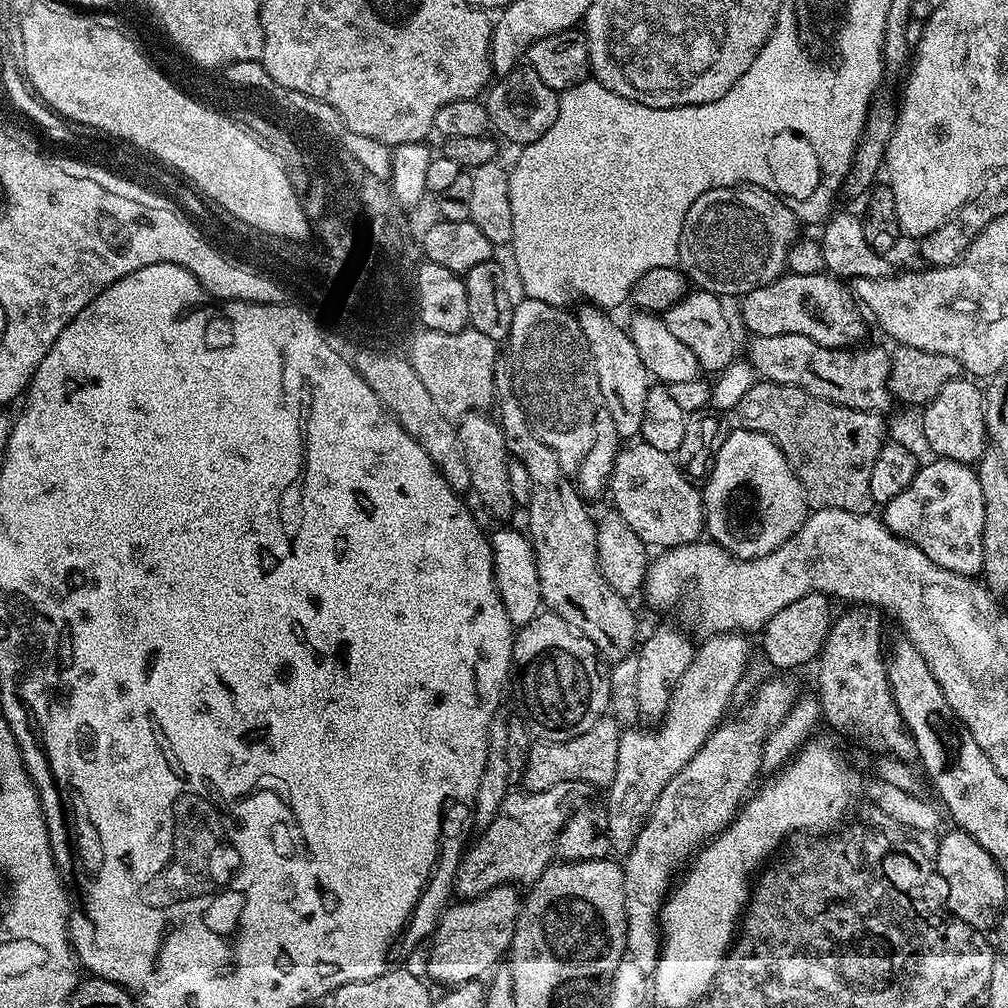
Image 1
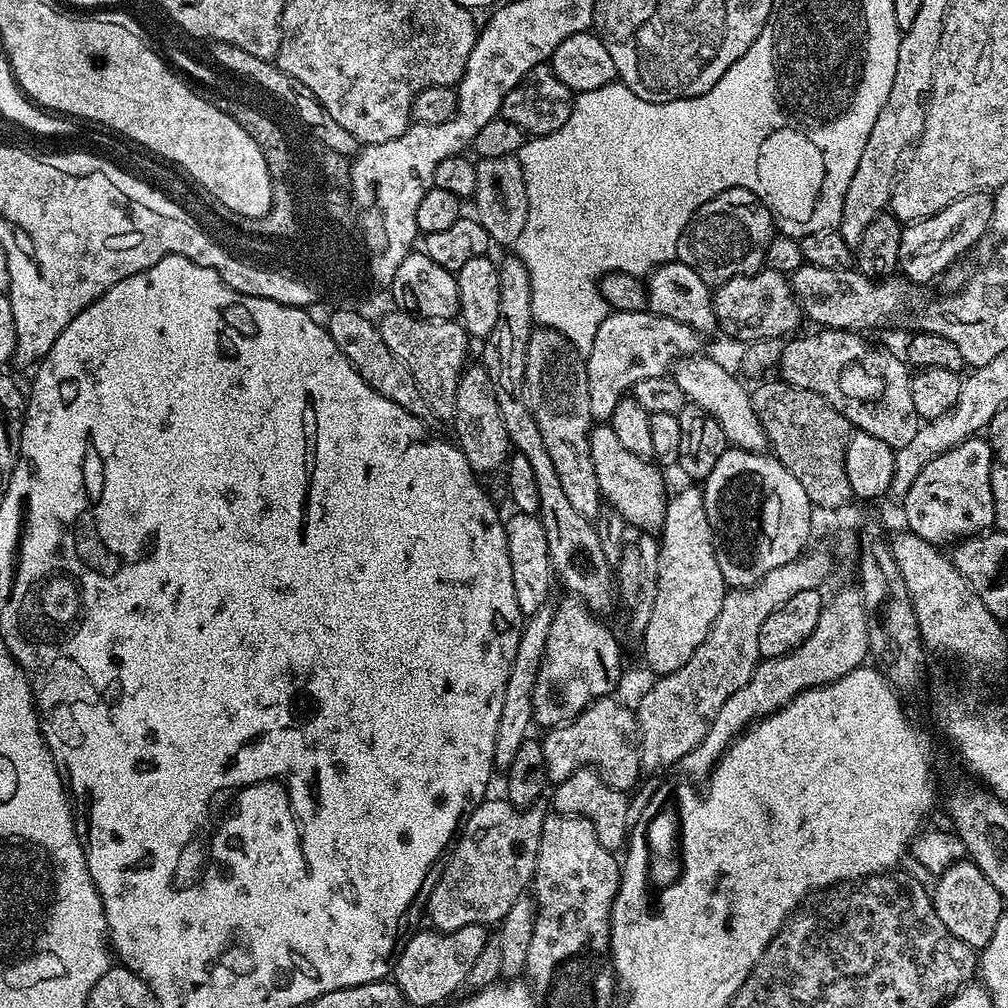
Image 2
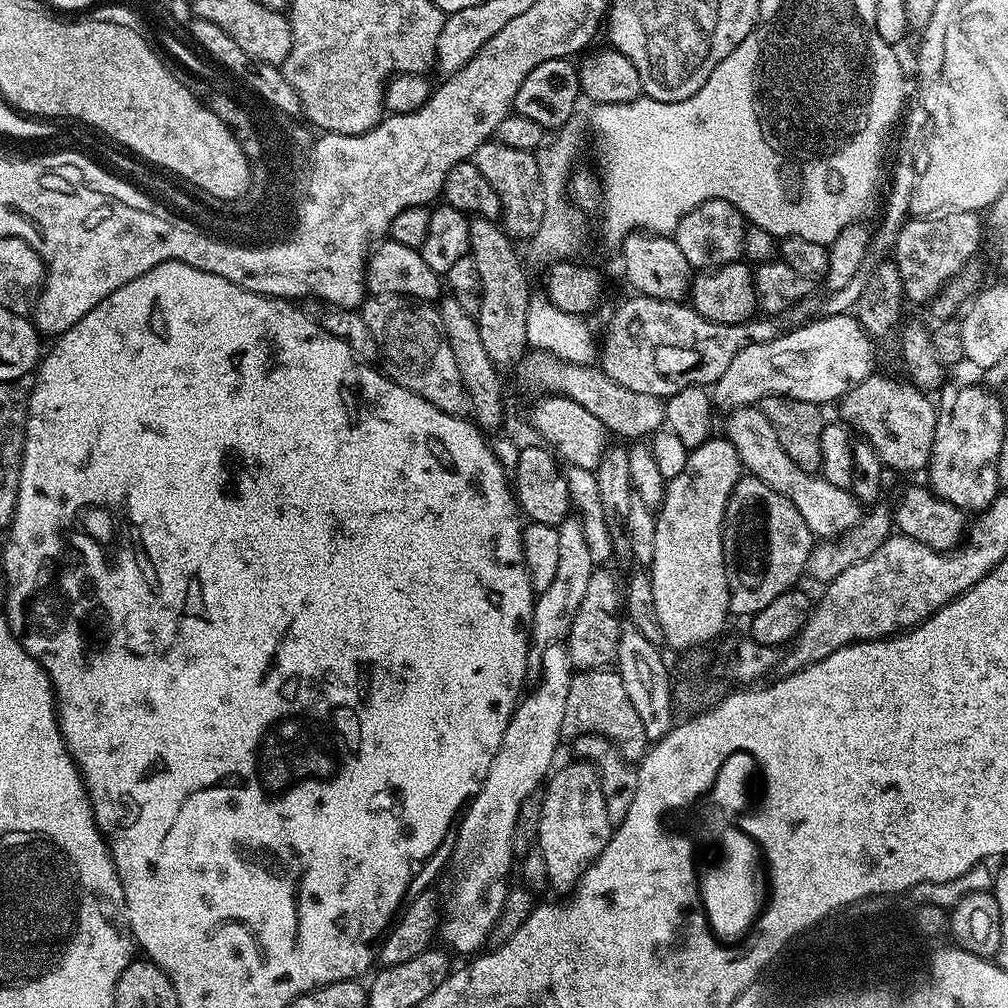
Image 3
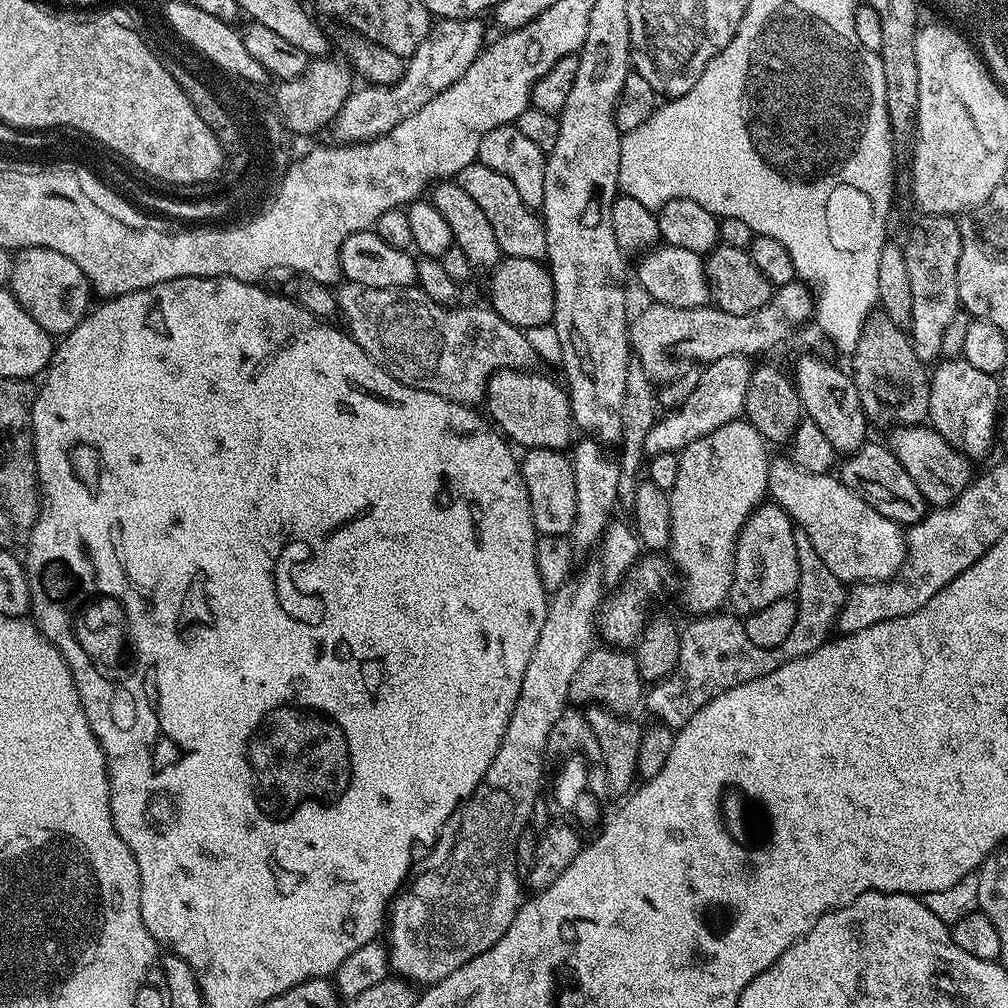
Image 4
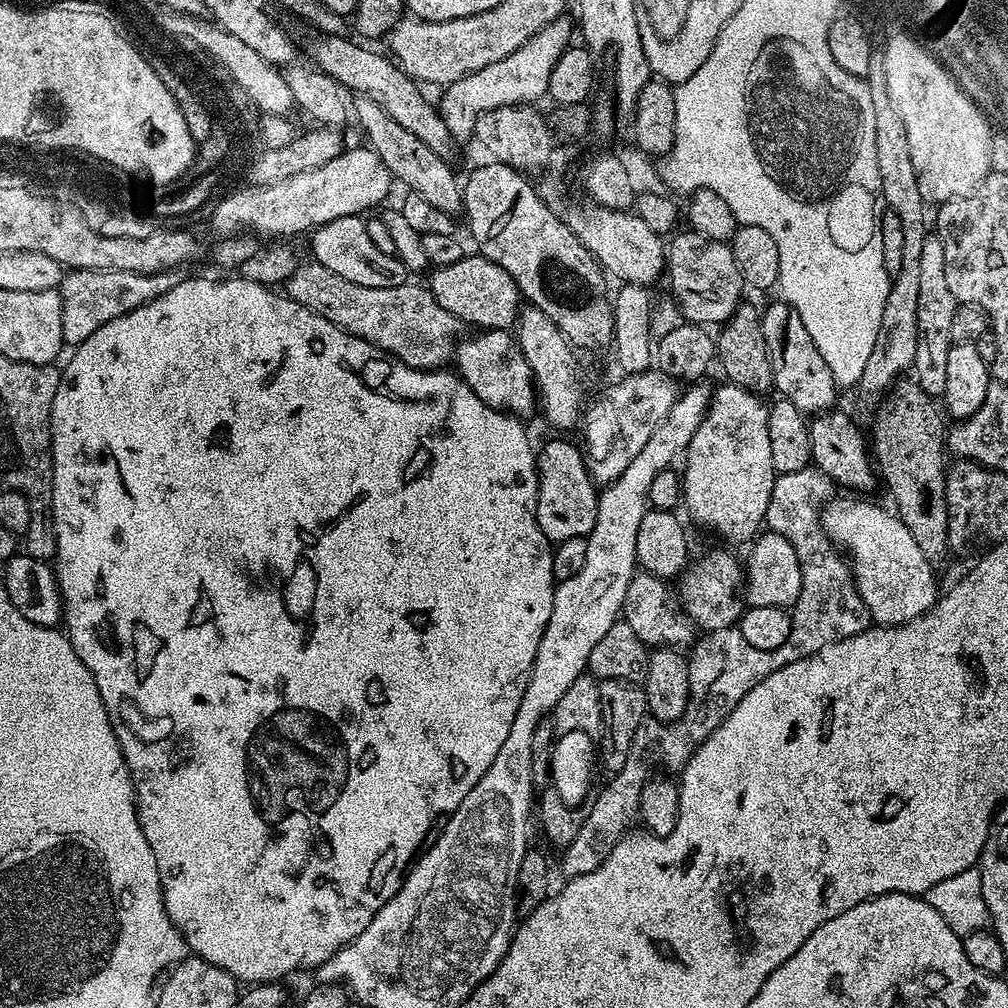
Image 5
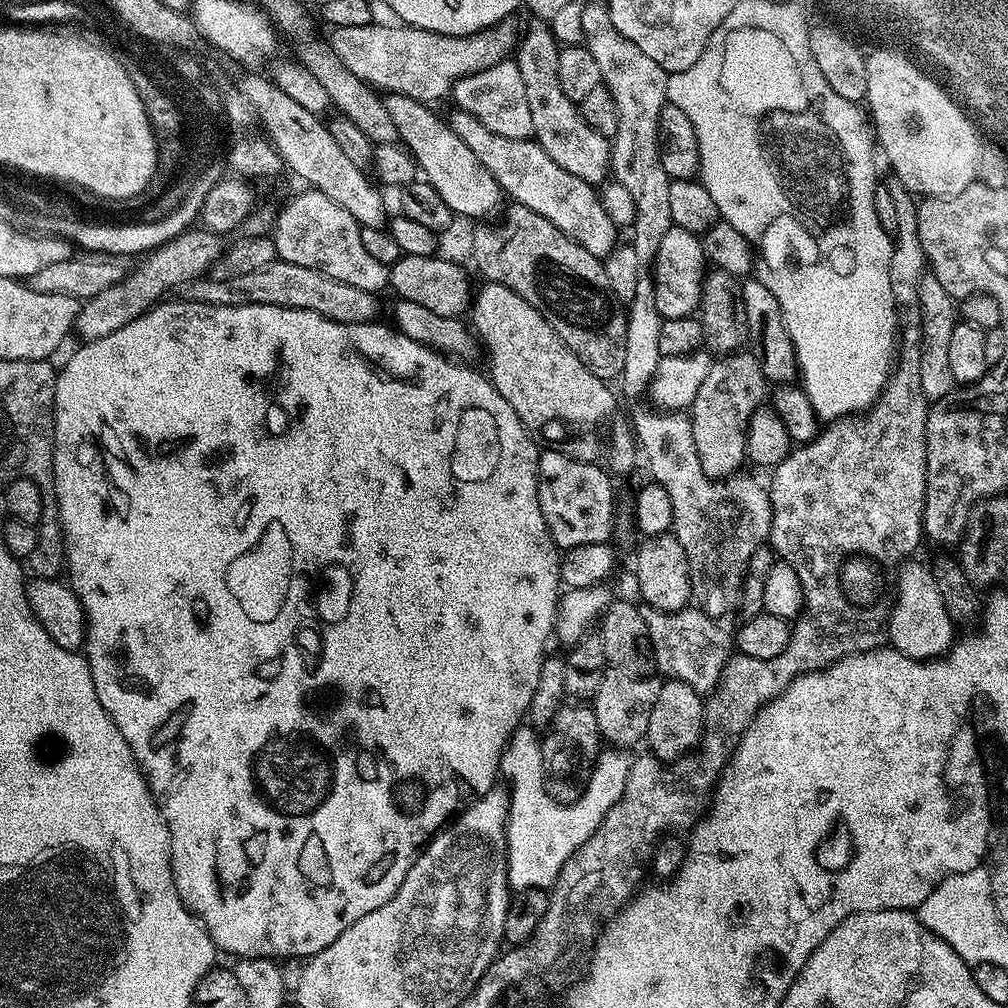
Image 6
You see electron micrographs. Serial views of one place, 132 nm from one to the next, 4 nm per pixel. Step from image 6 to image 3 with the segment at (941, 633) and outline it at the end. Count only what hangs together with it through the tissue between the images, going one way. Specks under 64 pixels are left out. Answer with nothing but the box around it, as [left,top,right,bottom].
[726,407,860,538]

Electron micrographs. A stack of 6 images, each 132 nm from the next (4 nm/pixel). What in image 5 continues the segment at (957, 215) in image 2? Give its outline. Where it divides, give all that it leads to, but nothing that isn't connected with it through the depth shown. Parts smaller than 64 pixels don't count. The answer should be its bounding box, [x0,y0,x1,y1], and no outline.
[914,234,957,398]

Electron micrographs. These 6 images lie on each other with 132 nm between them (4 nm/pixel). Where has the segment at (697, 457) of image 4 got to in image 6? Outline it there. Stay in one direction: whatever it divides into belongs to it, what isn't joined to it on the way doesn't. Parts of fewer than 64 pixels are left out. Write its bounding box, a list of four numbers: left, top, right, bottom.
[690,350,766,478]

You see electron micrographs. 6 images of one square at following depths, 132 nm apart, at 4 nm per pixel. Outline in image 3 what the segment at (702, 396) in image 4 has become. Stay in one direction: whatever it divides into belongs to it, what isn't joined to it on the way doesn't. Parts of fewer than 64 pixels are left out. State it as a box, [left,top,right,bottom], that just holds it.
[710,313,873,412]

